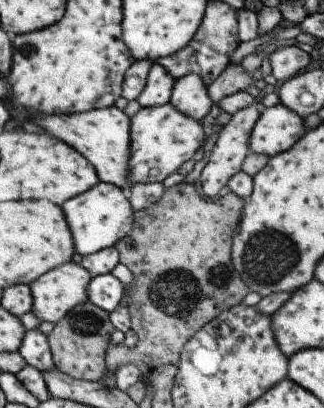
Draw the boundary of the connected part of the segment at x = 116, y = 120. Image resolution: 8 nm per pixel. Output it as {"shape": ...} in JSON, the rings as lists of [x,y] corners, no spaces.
{"shape":[[[111,106],[80,114],[40,114],[37,118],[32,116],[32,119],[45,132],[77,148],[93,164],[101,182],[116,185],[123,191],[130,189],[130,119],[123,110]]]}

